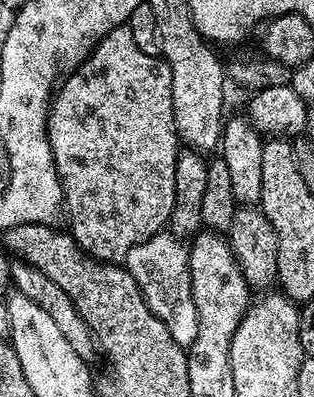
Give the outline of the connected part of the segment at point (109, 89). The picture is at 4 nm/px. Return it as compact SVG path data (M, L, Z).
M119 25L102 37L83 64L70 70L62 81L47 110L47 138L63 185L66 228L88 257L100 263L126 262L127 252L137 243L168 228L175 202L175 161L181 142L175 131L169 63L162 57L145 55L133 40L133 31Z

